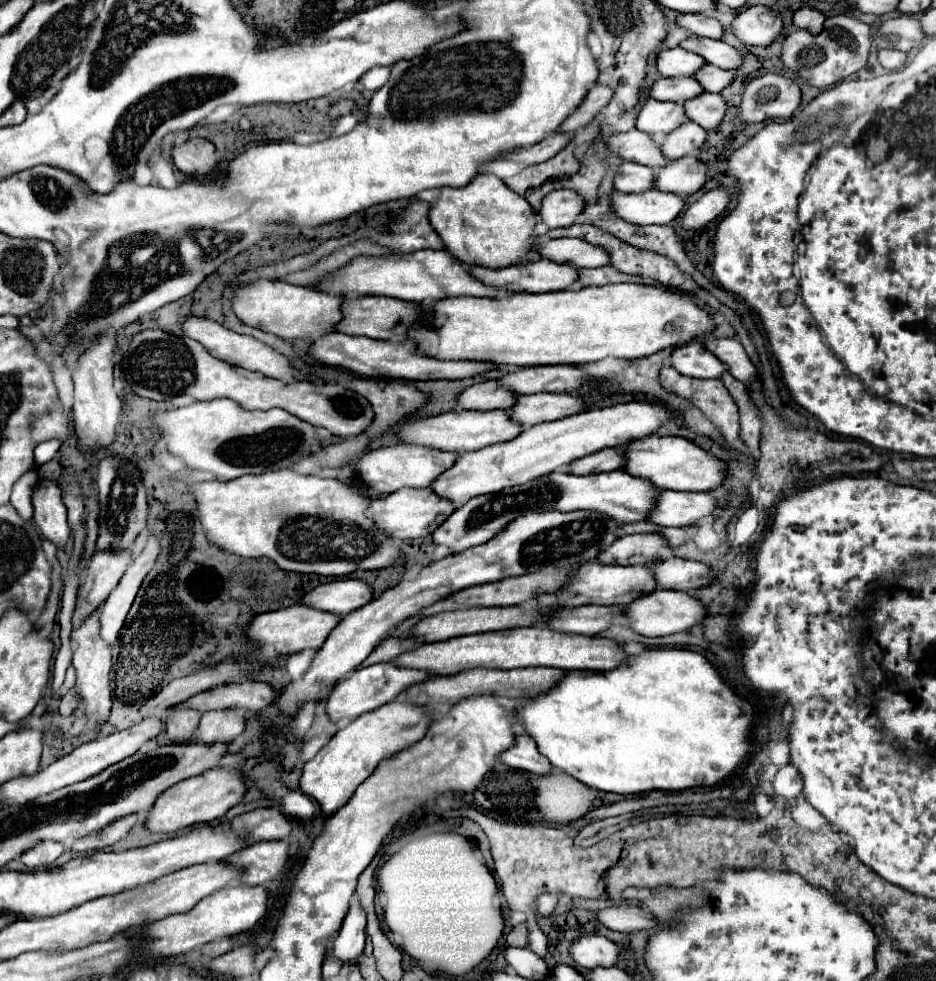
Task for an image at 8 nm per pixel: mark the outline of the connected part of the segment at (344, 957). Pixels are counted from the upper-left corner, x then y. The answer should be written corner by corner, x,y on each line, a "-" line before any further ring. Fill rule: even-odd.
356,904
350,908
338,938
334,940
332,954
340,958
342,962
356,962
356,958
364,952
364,942
366,942
366,914
364,910

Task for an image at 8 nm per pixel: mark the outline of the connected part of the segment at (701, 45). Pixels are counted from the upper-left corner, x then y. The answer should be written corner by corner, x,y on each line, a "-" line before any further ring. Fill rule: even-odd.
690,36
690,38
682,40
680,46
684,46
686,50
702,56
706,60
706,64
714,64
714,66
718,66
722,70
738,68
742,64
740,50
724,44
722,40
710,40
710,38

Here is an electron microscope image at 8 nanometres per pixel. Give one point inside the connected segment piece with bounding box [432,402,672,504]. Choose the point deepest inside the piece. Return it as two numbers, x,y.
539,450

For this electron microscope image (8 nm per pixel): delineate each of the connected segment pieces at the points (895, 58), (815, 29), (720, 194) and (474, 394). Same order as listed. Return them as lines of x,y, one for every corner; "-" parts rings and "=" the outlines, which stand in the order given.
878,50
878,62
886,70
898,70
898,68
904,66
906,54
904,52
898,52
898,50
=
800,8
792,16
792,24
796,28
808,30
810,34
818,34
822,30
822,26
824,26
824,20
826,20
826,16
816,8
=
714,188
706,192
698,202
694,202
684,214
682,214
682,226
686,230
698,230
712,222
730,202
730,196
724,188
=
486,380
466,388
458,398
456,406
460,410
506,410
514,404
516,394
504,390
498,382

